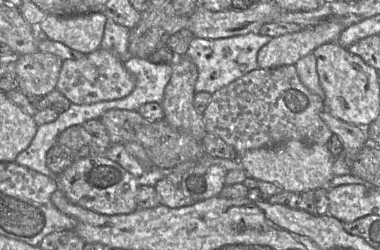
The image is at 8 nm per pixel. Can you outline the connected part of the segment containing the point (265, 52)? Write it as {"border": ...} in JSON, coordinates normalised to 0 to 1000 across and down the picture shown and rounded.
{"border":[[[853,84],[826,104],[795,108],[784,128],[716,152],[679,204],[682,272],[774,260],[789,232],[863,168],[884,168],[908,108],[882,84]]]}

